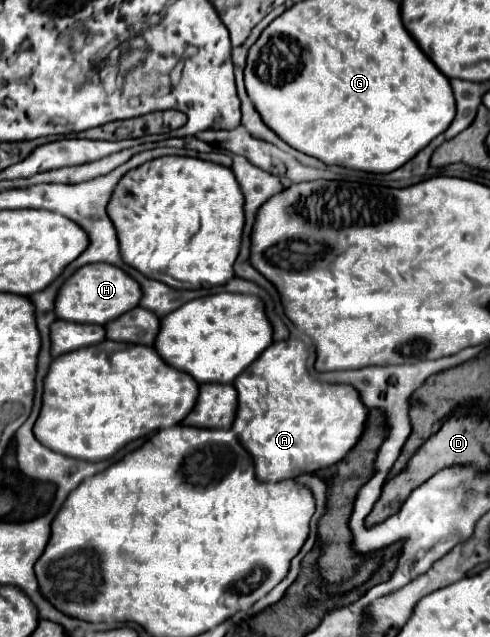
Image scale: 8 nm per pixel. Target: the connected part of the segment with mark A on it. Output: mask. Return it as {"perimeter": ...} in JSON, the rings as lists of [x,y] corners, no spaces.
{"perimeter":[[[276,341],[234,381],[238,411],[232,429],[252,455],[260,481],[268,481],[272,475],[274,481],[294,479],[342,461],[364,429],[368,411],[354,387],[316,381],[306,369],[306,359],[302,341]]]}

